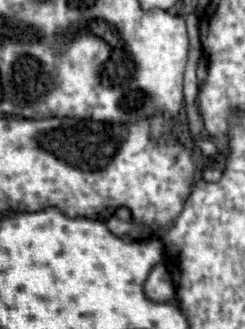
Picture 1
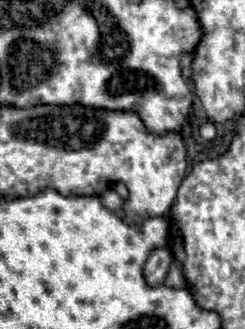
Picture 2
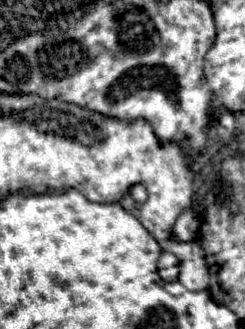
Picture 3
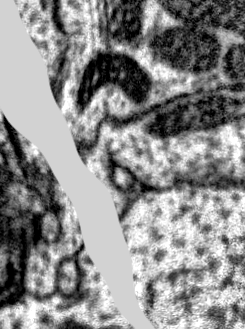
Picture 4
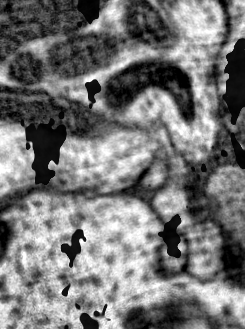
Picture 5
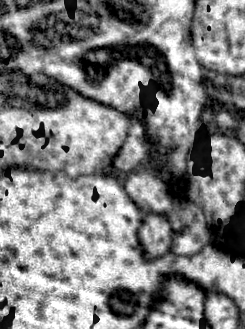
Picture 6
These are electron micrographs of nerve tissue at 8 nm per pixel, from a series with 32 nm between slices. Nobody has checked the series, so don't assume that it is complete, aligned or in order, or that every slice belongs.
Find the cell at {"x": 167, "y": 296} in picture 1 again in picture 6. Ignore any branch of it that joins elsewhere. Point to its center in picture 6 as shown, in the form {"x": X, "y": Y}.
{"x": 156, "y": 234}

